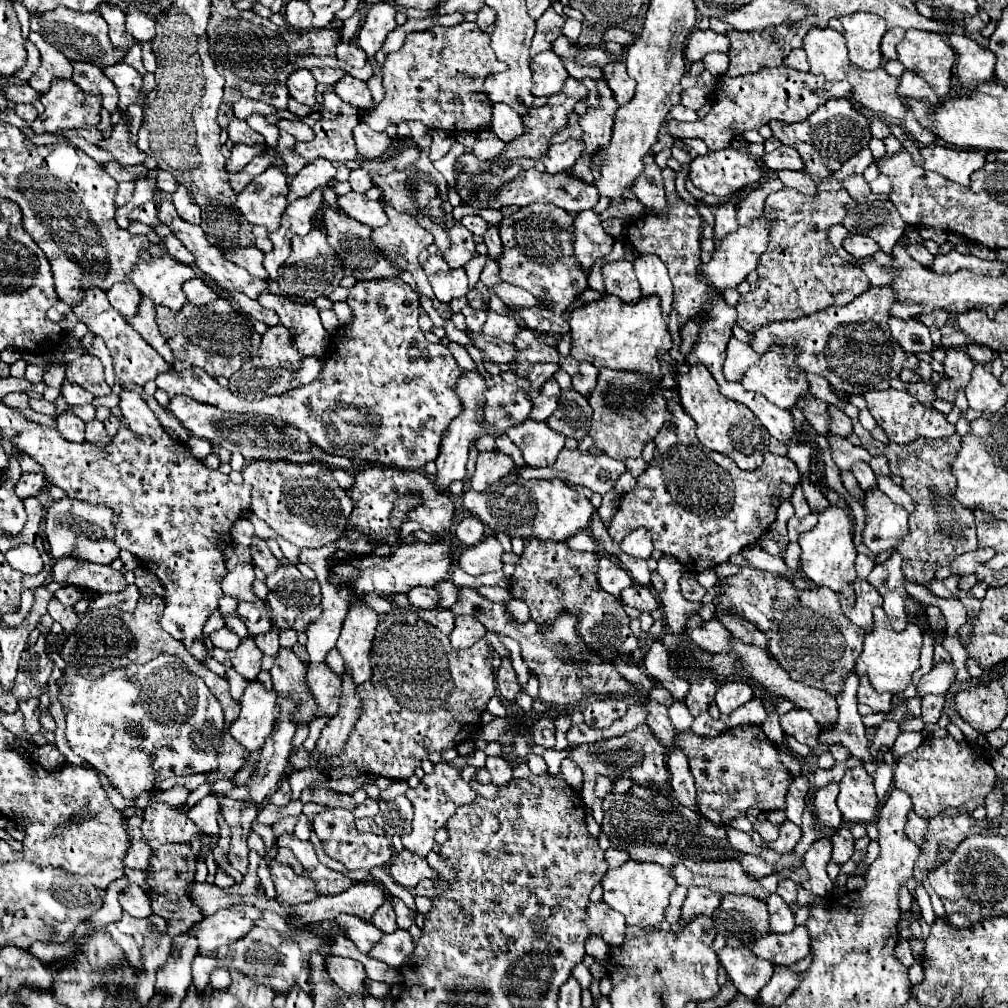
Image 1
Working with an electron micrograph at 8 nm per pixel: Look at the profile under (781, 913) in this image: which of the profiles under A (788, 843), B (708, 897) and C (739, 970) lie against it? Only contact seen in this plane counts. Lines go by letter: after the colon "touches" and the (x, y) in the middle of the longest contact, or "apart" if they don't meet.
A: apart
B: apart
C: apart

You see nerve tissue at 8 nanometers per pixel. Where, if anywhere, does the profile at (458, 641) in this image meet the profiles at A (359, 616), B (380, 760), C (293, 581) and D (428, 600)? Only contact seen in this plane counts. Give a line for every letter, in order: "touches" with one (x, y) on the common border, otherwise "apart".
A: apart
B: touches (462, 649)
C: apart
D: apart

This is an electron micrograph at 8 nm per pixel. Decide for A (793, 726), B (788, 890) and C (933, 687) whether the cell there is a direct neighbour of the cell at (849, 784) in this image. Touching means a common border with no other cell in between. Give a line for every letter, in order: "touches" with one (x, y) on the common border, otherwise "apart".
A: apart
B: apart
C: apart

